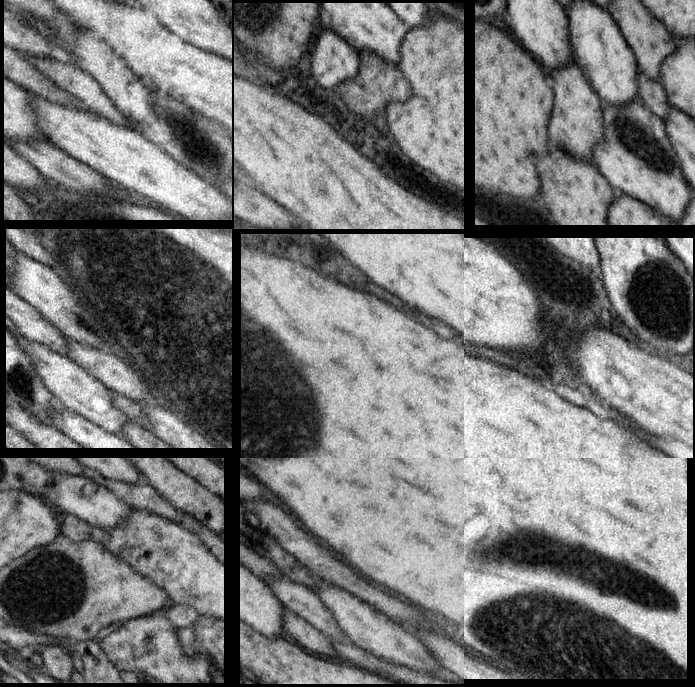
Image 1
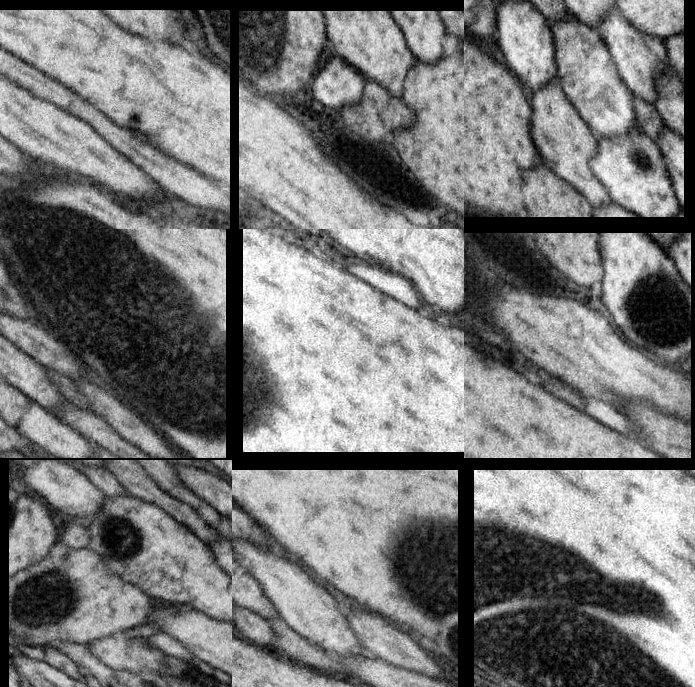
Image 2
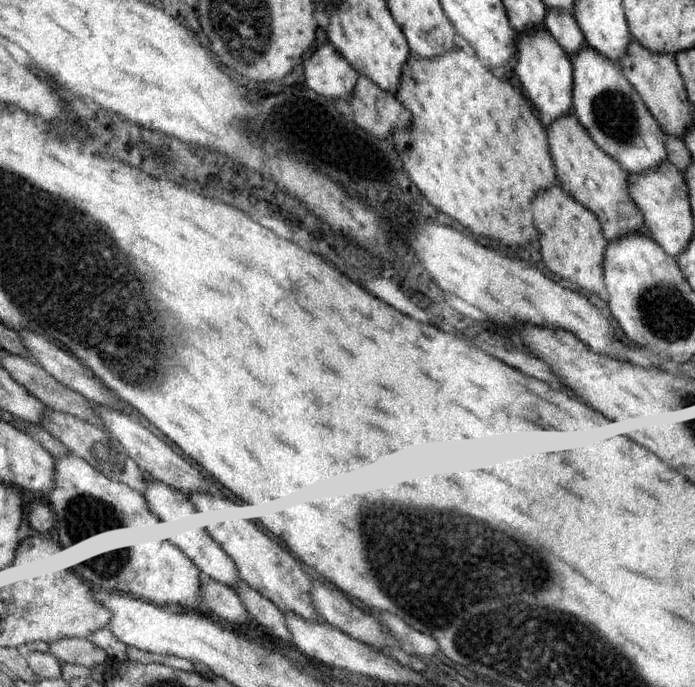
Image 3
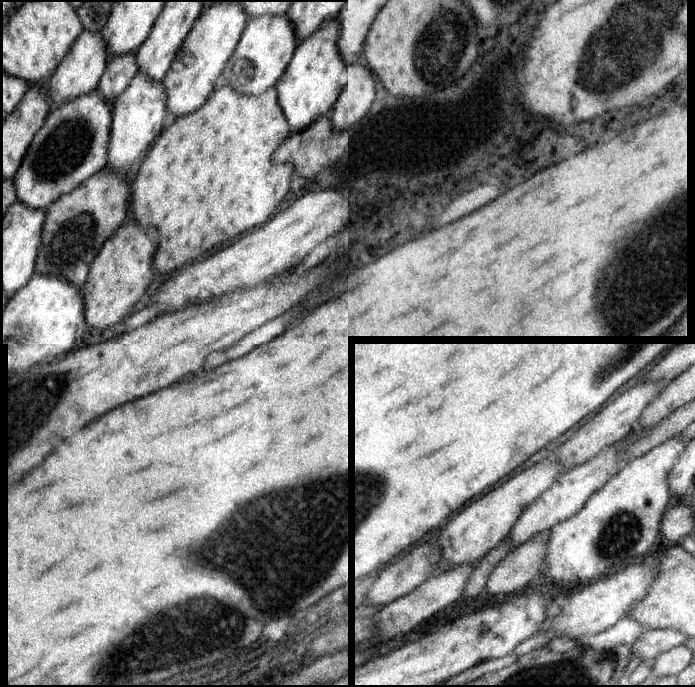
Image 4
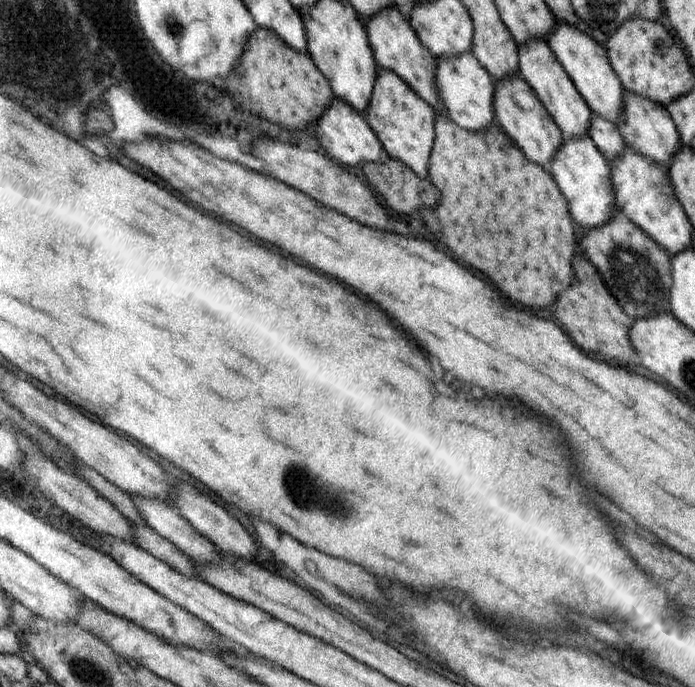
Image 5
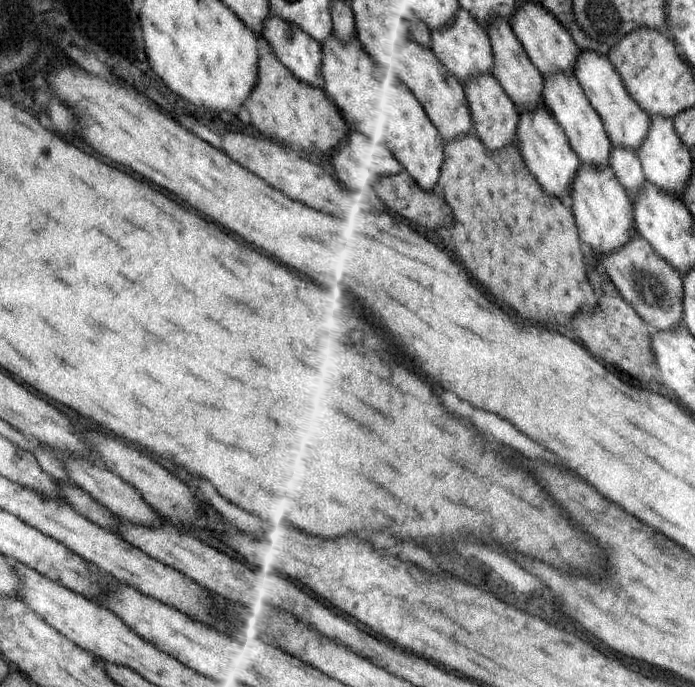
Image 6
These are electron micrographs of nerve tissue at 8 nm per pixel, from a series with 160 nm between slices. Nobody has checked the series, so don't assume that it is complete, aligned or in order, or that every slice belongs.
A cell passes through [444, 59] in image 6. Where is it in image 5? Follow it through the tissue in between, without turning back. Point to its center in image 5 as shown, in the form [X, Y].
[445, 26]

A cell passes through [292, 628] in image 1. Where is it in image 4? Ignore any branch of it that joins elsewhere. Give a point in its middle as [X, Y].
[522, 565]

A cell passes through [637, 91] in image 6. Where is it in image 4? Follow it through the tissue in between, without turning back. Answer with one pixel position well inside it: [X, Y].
[36, 38]

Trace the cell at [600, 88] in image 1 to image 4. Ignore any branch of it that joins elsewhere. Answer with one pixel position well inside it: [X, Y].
[72, 144]

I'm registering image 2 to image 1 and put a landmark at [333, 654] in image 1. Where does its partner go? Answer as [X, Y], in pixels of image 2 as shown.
[319, 668]

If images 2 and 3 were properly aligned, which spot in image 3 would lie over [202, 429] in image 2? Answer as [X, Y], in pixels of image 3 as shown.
[206, 421]

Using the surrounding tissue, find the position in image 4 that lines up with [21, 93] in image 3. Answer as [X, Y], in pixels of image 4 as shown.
[661, 100]

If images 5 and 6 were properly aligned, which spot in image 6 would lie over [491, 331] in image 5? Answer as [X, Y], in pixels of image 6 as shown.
[498, 328]

